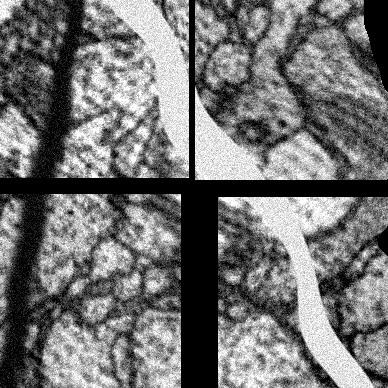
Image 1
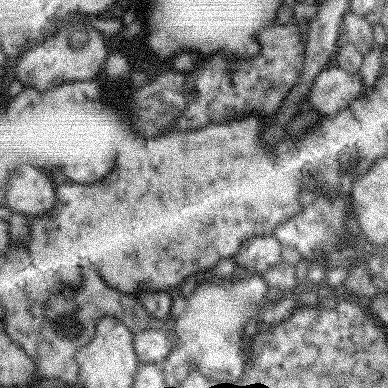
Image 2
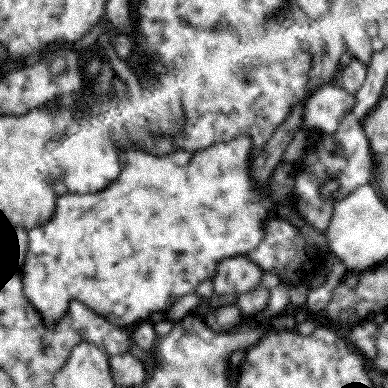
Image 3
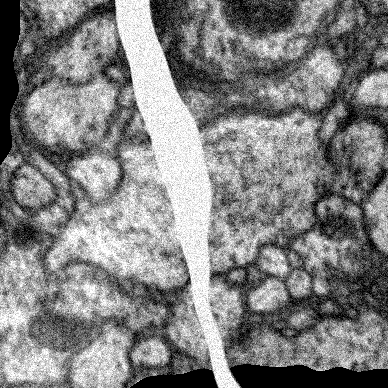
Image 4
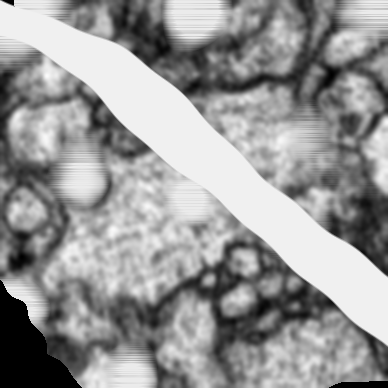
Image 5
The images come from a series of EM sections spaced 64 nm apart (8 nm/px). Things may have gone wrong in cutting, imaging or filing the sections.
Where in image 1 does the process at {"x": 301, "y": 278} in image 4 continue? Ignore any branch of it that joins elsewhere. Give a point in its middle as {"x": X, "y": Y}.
{"x": 128, "y": 287}

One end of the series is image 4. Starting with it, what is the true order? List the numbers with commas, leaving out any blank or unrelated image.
4, 5, 2, 3, 1

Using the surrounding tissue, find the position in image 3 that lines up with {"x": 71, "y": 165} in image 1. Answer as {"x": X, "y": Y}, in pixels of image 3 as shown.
{"x": 196, "y": 194}

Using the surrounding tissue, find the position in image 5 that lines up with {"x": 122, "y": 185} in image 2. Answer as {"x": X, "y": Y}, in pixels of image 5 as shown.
{"x": 120, "y": 195}

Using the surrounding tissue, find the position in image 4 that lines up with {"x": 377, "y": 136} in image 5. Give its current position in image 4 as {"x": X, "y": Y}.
{"x": 380, "y": 192}

